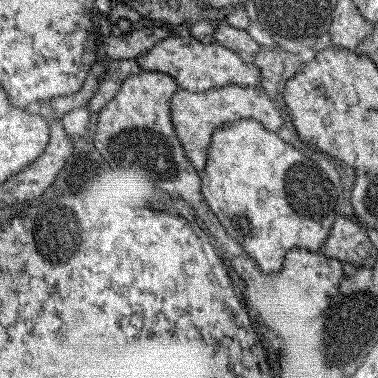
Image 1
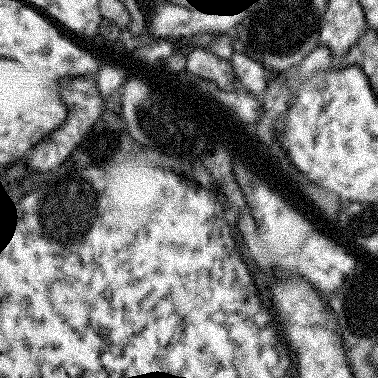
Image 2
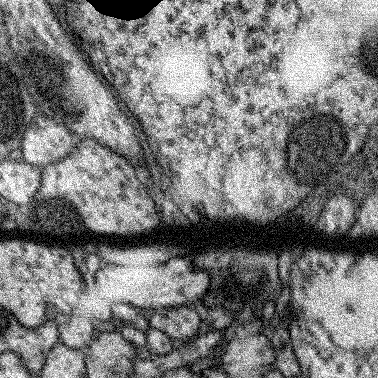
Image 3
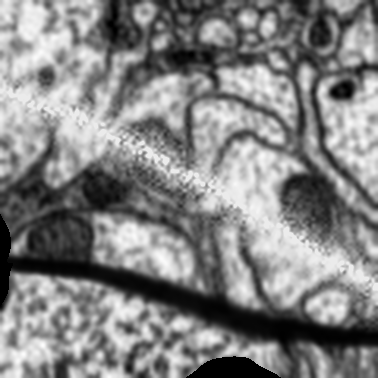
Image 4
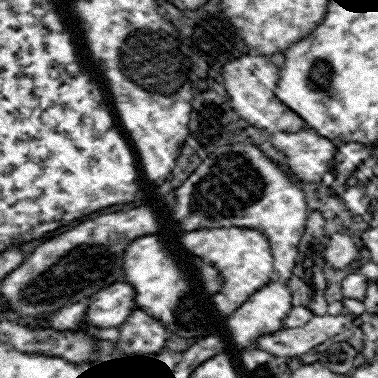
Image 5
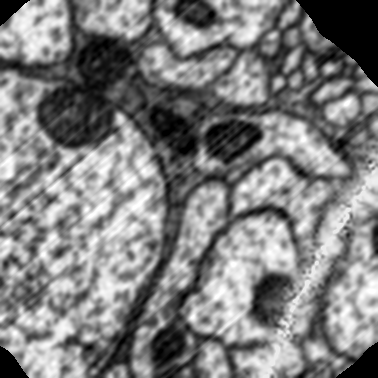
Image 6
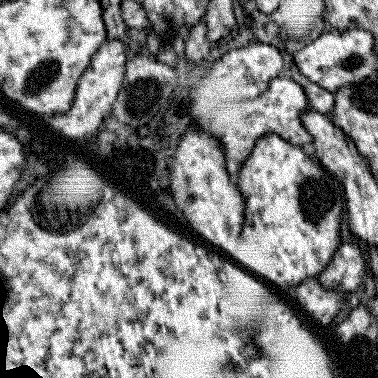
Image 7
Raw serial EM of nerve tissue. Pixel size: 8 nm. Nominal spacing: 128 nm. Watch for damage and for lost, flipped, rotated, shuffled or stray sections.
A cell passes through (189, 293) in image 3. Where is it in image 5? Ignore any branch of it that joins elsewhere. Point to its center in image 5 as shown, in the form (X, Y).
(262, 315)

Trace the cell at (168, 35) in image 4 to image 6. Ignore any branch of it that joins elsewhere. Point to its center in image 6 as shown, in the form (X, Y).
(269, 45)

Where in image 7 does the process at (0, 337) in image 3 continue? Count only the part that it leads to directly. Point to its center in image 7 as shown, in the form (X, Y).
(374, 5)

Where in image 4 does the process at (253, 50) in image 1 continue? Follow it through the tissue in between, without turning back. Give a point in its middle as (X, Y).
(216, 32)

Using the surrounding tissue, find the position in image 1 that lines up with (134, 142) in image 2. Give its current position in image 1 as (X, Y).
(114, 169)

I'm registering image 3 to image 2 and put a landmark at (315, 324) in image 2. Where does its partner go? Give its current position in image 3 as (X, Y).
(54, 69)

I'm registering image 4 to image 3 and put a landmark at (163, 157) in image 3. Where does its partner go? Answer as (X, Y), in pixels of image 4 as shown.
(207, 284)

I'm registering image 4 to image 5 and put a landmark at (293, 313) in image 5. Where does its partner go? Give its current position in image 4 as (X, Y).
(281, 67)

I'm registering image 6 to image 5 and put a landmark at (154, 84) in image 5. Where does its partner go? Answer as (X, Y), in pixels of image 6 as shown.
(90, 133)

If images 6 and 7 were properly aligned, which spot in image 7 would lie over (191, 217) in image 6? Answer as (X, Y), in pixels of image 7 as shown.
(195, 213)

